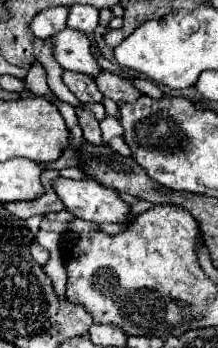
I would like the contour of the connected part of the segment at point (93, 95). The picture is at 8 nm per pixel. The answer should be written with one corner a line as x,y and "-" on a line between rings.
64,72
64,84
70,88
70,92
74,92
74,96
80,102
102,102
104,96
102,92
96,88
96,82
92,82
92,78
88,78
86,74
80,72

